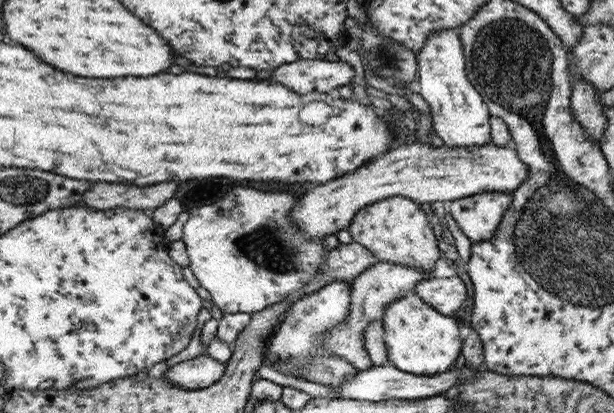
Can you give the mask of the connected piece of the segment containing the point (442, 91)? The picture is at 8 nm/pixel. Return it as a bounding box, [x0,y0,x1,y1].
[416,29,493,147]

